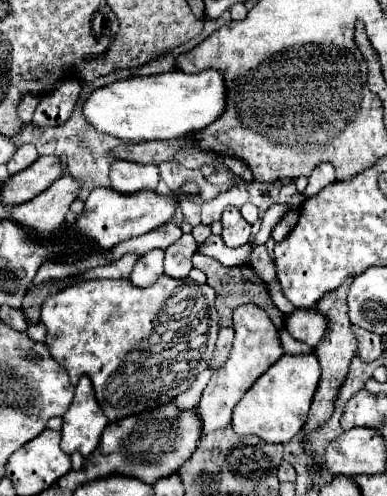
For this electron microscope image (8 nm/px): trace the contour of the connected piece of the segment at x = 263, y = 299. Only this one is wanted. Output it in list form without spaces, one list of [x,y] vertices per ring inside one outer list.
[[[195,253],[195,255],[193,255],[193,267],[205,271],[205,275],[207,275],[207,285],[211,285],[211,287],[215,289],[215,293],[217,293],[217,311],[219,311],[219,317],[221,317],[221,327],[233,327],[233,317],[231,317],[231,313],[235,311],[237,305],[255,303],[255,305],[259,305],[261,309],[267,311],[267,315],[271,317],[271,321],[275,323],[275,327],[277,327],[279,331],[283,329],[285,315],[273,305],[271,295],[269,295],[269,291],[267,291],[267,283],[255,273],[255,269],[253,269],[251,265],[225,267],[225,265],[221,265],[219,261],[215,261],[213,257]]]

